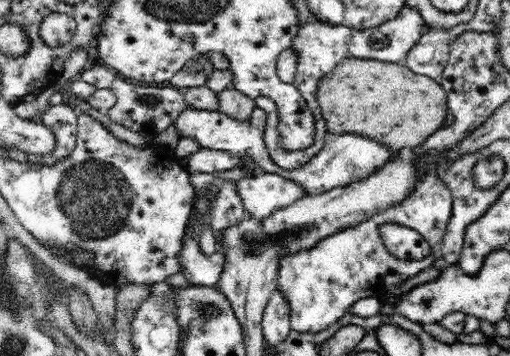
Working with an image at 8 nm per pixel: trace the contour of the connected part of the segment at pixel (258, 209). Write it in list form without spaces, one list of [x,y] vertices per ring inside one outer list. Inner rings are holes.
[[[262,172],[259,177],[244,178],[235,184],[243,210],[257,220],[272,216],[305,194],[303,188],[272,172]]]

